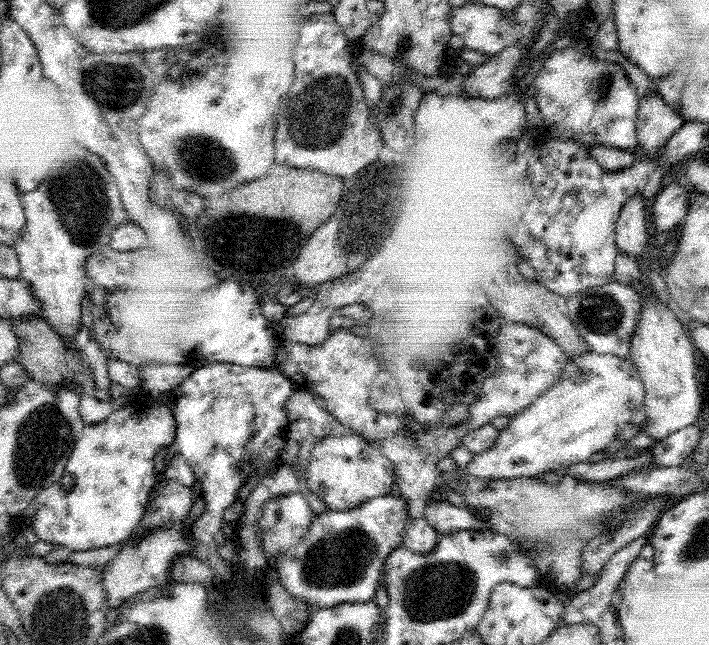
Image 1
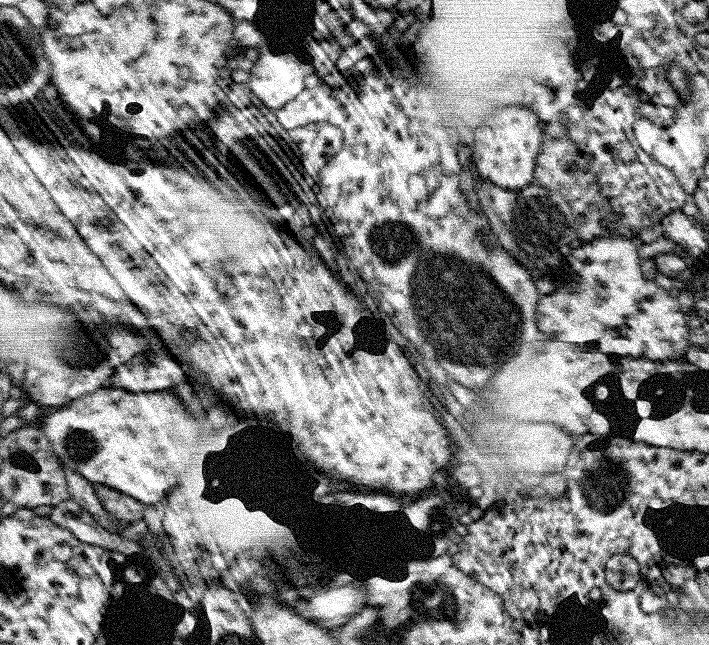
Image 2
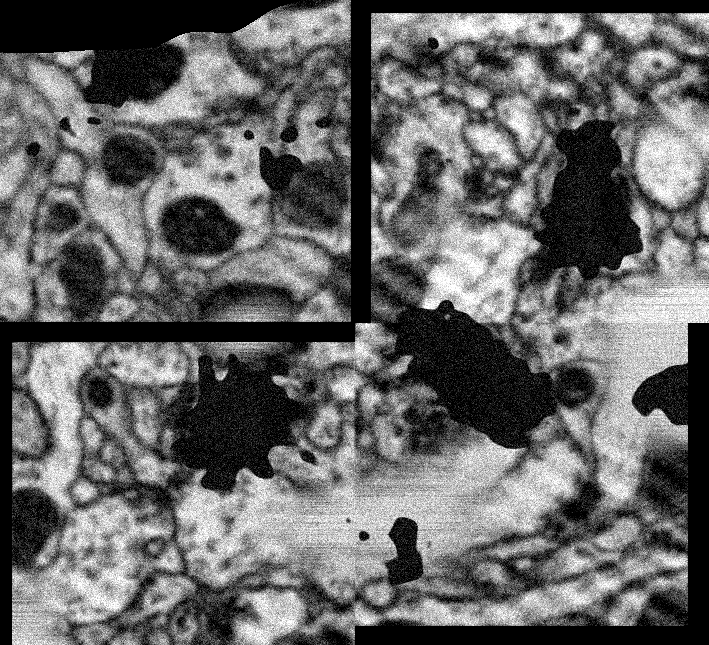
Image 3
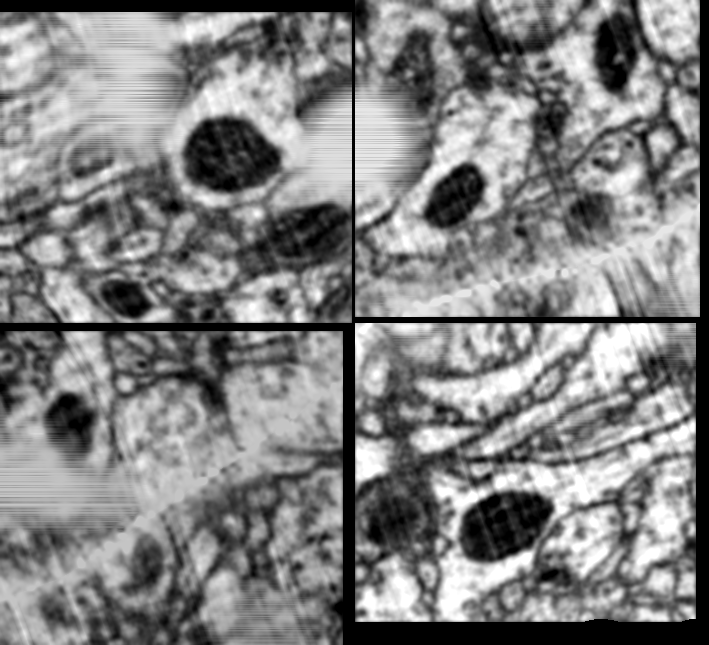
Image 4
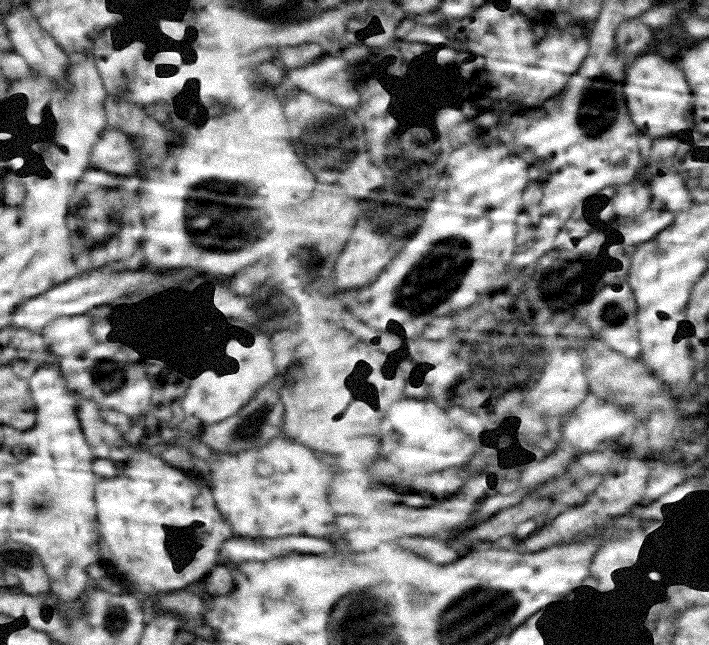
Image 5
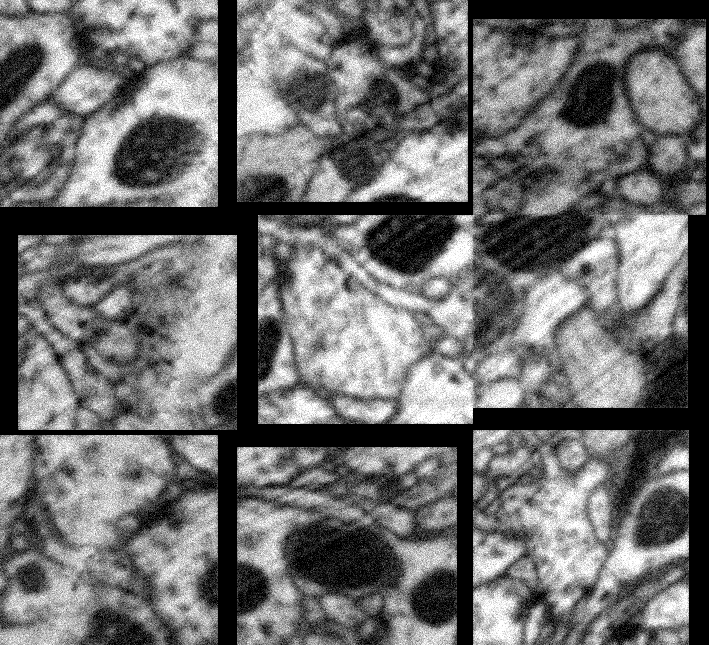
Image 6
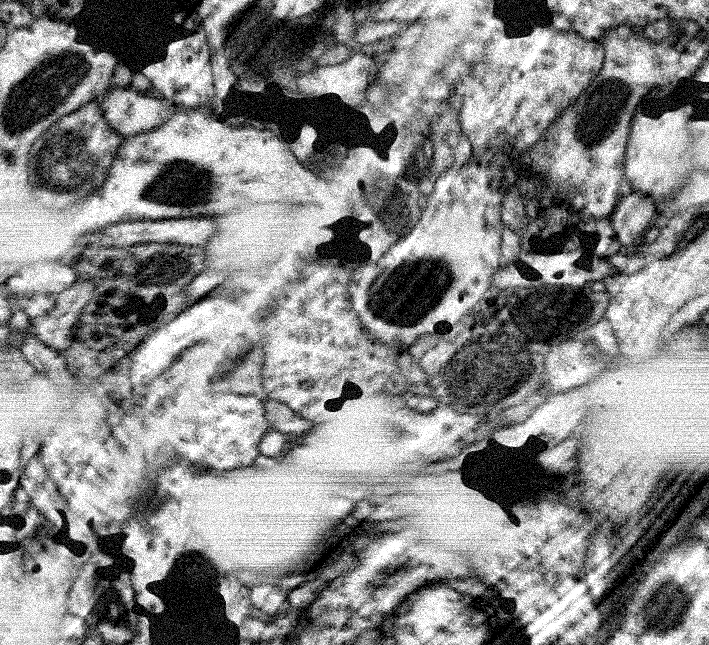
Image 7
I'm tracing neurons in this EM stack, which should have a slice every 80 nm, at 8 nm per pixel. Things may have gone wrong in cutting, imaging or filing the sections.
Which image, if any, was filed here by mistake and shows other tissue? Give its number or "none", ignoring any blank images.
2

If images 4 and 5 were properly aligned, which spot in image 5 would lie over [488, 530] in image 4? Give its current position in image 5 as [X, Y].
[462, 623]

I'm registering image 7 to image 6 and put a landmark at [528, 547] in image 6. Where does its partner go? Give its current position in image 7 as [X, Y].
[507, 575]

